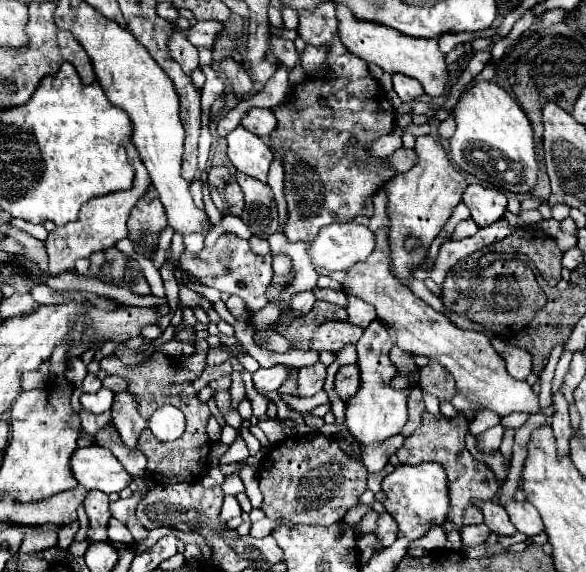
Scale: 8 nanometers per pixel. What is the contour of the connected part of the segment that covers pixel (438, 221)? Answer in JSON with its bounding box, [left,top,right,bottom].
[385,134,467,278]

